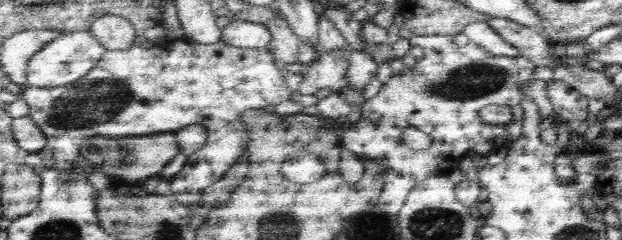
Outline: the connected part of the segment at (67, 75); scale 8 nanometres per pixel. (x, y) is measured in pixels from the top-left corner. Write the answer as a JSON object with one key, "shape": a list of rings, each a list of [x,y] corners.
{"shape":[[[63,32],[56,40],[48,42],[40,52],[36,52],[28,62],[26,85],[37,87],[57,87],[80,80],[88,74],[92,67],[100,60],[104,48],[89,33]]]}

